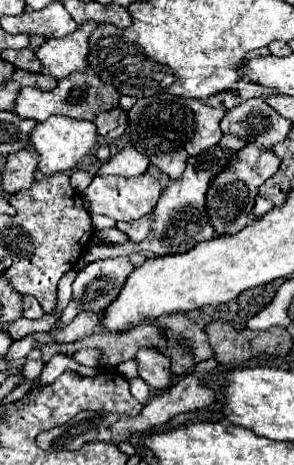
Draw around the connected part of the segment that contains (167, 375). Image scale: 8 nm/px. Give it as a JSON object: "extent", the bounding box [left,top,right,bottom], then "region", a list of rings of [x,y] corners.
{"extent":[135,349,173,391],"region":[[[141,349],[141,353],[137,353],[135,361],[139,363],[141,379],[145,379],[153,391],[171,389],[173,373],[171,373],[169,357],[165,357],[157,349]]]}

